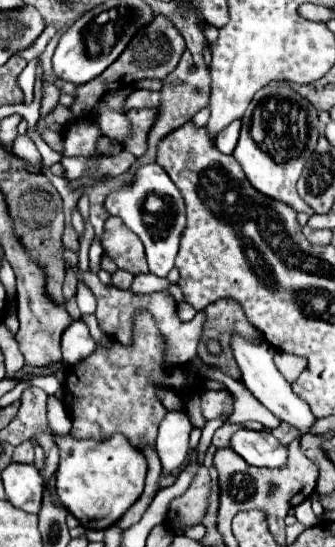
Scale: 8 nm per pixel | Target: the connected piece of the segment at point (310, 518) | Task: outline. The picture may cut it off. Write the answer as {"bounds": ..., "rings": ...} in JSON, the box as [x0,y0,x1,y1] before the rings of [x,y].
{"bounds":[294,499,318,527],"rings":[[[306,499],[302,505],[296,505],[294,507],[296,511],[296,519],[304,525],[304,527],[312,527],[318,523],[318,517],[312,513],[312,507],[310,507],[310,499]]]}

